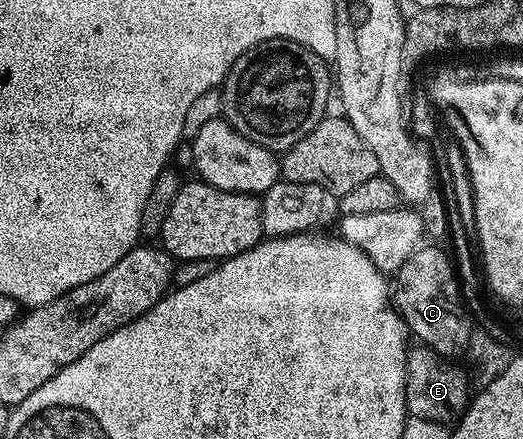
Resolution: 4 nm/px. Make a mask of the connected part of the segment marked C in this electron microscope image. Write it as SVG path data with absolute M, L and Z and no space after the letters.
M422 244L415 251L414 255L396 271L398 286L396 282L396 306L406 322L407 331L414 334L419 343L428 350L434 350L437 354L443 356L454 356L467 349L472 331L471 314L466 309L466 303L463 301L463 289L460 285L460 279L456 273L455 263L451 255L441 250L442 246L438 244Z

